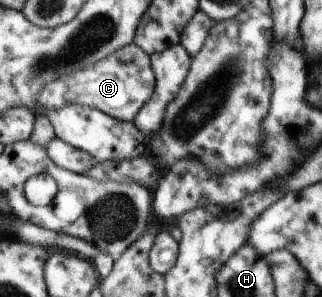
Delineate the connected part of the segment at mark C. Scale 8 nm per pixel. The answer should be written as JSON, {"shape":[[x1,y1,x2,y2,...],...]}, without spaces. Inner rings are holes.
{"shape":[[132,42,119,51,106,56,99,63,92,64,84,70,76,70,68,76,61,76,59,80,52,81,50,86,42,87,38,98,38,113,59,111,70,105,84,105,85,107,100,109,108,116,116,117,118,120,132,123,138,111,150,98,154,87,155,70,152,70,151,55,144,52,135,42]]}

